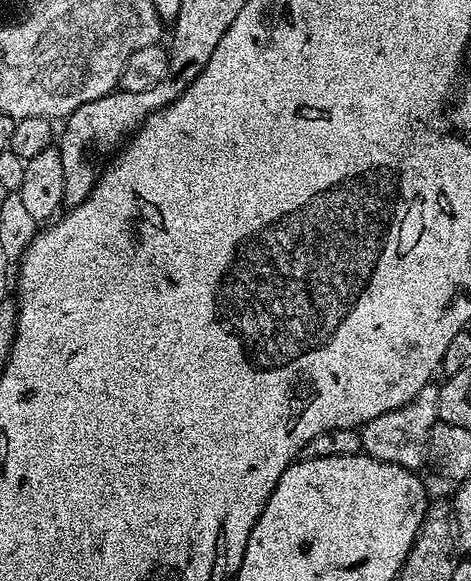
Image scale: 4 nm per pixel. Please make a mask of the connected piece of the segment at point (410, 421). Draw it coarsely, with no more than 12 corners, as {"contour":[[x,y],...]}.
{"contour":[[440,385],[361,425],[369,457],[423,470]]}

